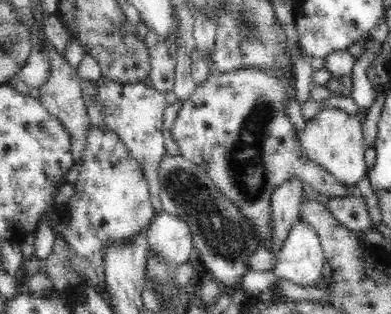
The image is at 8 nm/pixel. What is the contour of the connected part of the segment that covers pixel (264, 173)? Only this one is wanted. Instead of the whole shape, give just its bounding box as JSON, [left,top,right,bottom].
[171,68,360,247]

